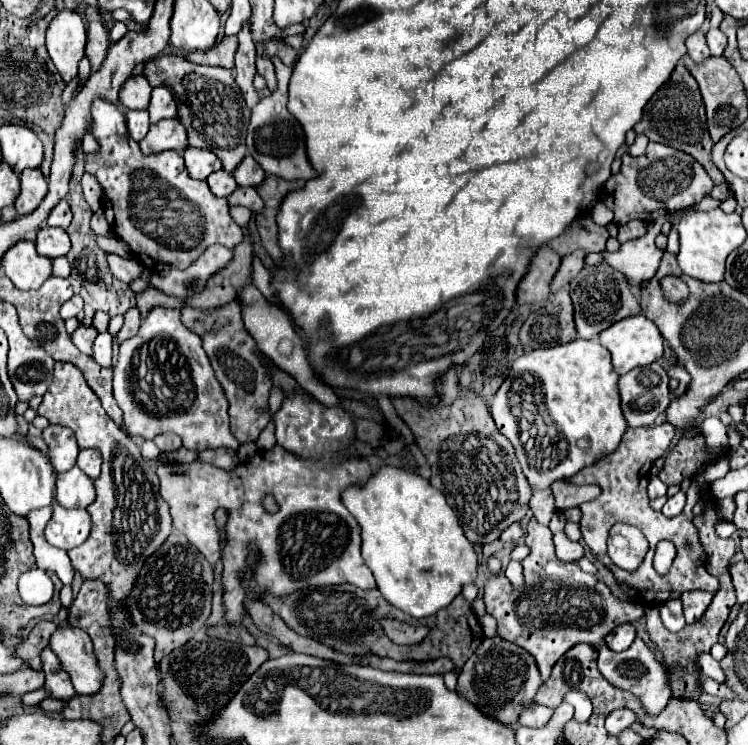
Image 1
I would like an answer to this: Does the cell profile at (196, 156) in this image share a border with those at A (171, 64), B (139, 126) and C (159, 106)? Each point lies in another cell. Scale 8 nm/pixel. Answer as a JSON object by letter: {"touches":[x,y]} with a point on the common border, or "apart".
{"A":{"touches":[211,152]},"B":"apart","C":"apart"}

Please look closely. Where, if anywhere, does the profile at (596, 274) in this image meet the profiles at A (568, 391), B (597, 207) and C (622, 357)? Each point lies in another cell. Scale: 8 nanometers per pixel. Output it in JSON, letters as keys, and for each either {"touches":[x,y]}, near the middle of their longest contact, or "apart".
{"A":{"touches":[587,338]},"B":"apart","C":{"touches":[617,321]}}

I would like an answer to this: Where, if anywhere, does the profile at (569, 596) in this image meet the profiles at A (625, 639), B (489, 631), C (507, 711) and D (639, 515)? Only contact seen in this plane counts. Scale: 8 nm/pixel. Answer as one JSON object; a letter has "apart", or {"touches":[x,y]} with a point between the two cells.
{"A":{"touches":[615,627]},"B":{"touches":[495,620]},"C":{"touches":[527,652]},"D":{"touches":[638,601]}}

